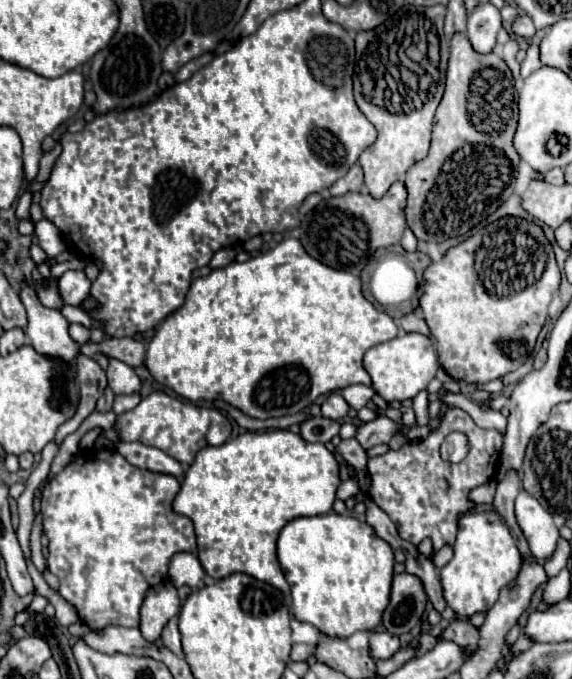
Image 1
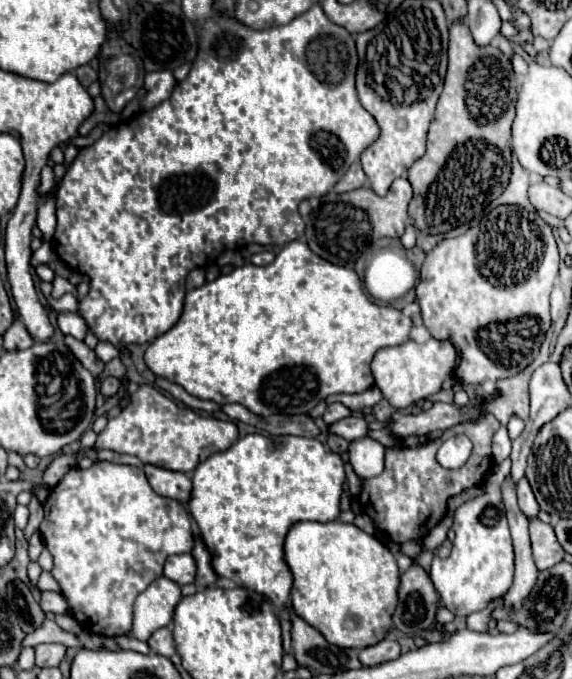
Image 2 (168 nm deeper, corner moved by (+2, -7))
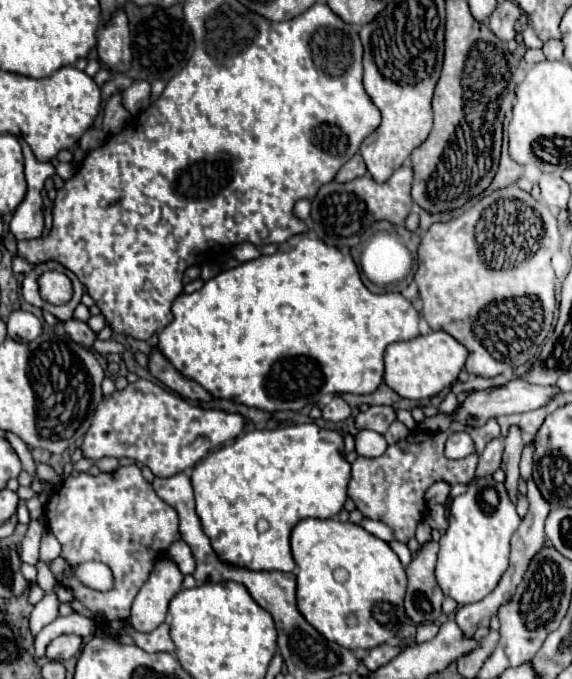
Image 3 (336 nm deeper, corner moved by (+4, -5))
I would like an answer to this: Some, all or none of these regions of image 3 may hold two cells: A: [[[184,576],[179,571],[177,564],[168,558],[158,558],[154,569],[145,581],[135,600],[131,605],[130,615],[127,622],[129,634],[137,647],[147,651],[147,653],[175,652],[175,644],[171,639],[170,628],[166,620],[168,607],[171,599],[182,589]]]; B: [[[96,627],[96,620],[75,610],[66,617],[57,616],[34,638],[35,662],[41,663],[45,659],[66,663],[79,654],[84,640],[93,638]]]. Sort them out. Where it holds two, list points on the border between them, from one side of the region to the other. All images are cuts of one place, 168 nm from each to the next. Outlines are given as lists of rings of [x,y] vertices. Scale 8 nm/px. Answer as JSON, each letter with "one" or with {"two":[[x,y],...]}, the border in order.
{"A":{"two":[[166,621],[161,622],[148,632],[129,629]]},"B":{"two":[[83,640],[78,634],[61,634],[46,646],[43,653],[44,658]]}}

